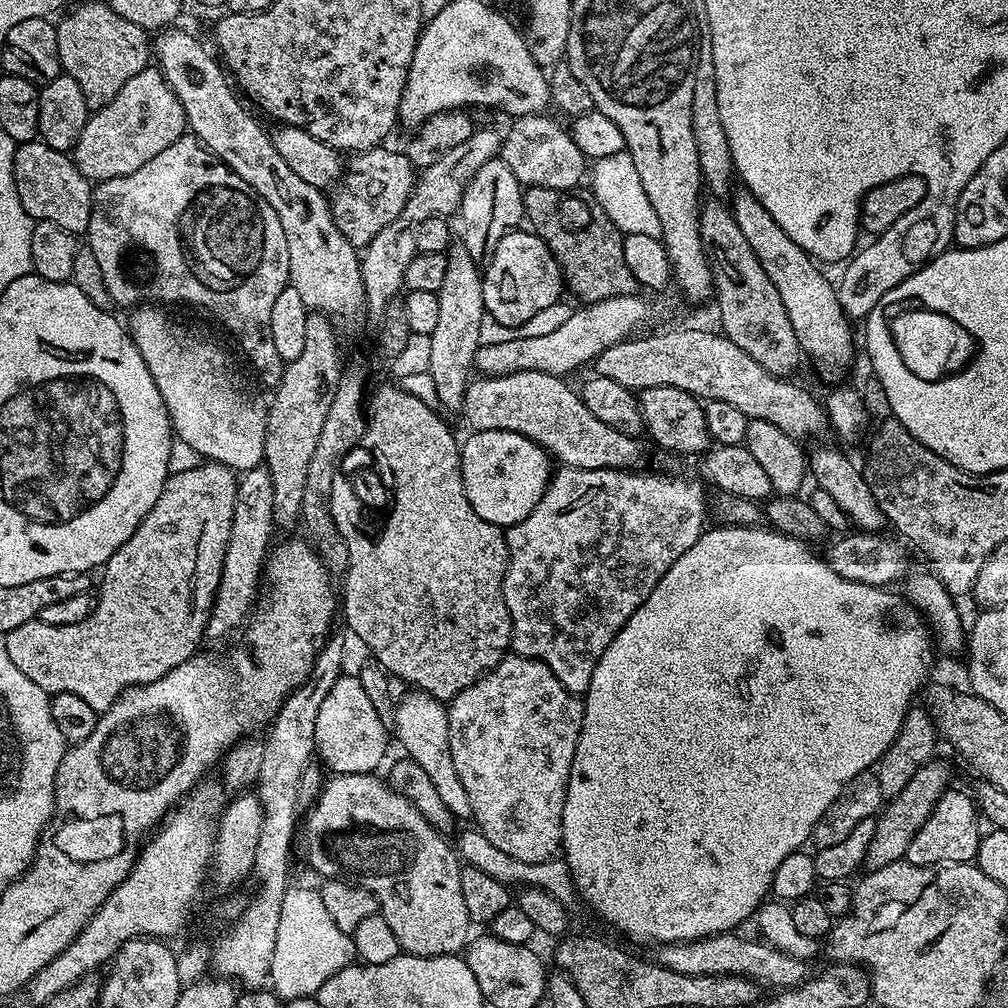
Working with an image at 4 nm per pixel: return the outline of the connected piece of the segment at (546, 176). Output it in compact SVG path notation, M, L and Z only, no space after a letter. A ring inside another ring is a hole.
M548 114L518 116L502 136L502 159L506 166L518 178L522 186L533 188L553 188L559 192L568 192L586 176L586 157L574 142L571 131L564 129ZM585 164L585 168L584 168Z

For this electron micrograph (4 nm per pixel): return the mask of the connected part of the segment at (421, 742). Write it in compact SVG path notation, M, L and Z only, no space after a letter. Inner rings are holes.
M408 690L401 700L399 697L395 701L391 727L394 729L395 739L397 736L401 746L408 751L405 752L407 759L422 766L422 770L426 770L426 774L430 774L430 782L434 782L434 790L438 790L438 796L442 798L442 802L446 802L446 808L452 812L453 817L471 817L470 798L467 797L461 779L454 770L454 758L450 754L450 726L448 725L447 707L430 694L419 690Z

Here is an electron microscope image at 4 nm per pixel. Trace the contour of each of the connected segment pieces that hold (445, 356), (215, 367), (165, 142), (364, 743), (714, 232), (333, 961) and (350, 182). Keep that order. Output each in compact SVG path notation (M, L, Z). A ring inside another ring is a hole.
M450 243L446 255L446 274L442 278L438 298L438 327L430 336L431 357L427 375L432 376L432 388L440 399L439 407L460 410L464 406L464 391L470 383L468 372L473 369L472 358L481 345L480 327L482 318L486 315L482 298L484 281L481 269L474 258L470 258L464 243Z
M140 306L131 313L132 324L130 323L130 335L134 346L138 346L138 354L142 354L142 362L146 362L146 370L154 378L154 386L158 386L158 394L162 394L162 402L166 406L168 416L172 419L172 430L175 439L186 442L195 450L201 458L213 464L225 464L227 468L235 470L237 473L245 472L251 468L261 467L264 459L264 443L266 442L266 426L268 425L268 409L265 401L260 401L250 389L244 385L244 380L232 369L232 364L228 361L228 356L216 344L207 344L200 336L195 336L188 328L183 328L180 324L175 324L160 306Z
M159 67L142 69L106 106L95 109L89 115L86 126L74 149L78 170L89 182L118 178L146 166L154 154L162 154L177 138L185 135L184 106L174 94Z
M341 674L330 686L330 692L318 706L318 722L314 722L314 738L316 752L324 759L325 769L333 768L333 773L372 774L384 760L384 751L388 748L389 729L382 722L378 710L374 710L374 702L370 702L370 694L362 690L359 675Z
M708 198L701 203L700 233L712 261L714 301L720 307L719 327L723 335L734 342L734 346L750 354L750 358L771 376L795 377L800 368L802 349L794 334L794 326L790 326L786 306L782 306L774 282L770 282L766 270L762 270L762 262L754 258L754 250L750 250L746 238L742 238L732 209L723 199Z
M308 888L294 896L292 894L282 900L282 914L279 915L269 976L273 989L286 1000L296 999L297 996L313 997L325 984L326 978L332 977L339 969L348 967L356 957L351 935L337 928L314 888Z
M381 146L351 157L348 173L335 185L330 196L332 217L346 239L358 250L368 247L378 232L401 213L415 184L416 170L405 153Z

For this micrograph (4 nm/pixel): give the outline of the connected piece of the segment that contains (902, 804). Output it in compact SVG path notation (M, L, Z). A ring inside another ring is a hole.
M933 758L928 763L922 764L914 774L914 778L910 778L910 782L906 782L906 790L902 790L902 794L891 797L881 807L875 817L874 842L870 842L870 850L864 859L864 868L868 872L878 870L882 866L890 866L907 857L910 842L914 842L914 834L918 834L918 830L922 830L926 818L930 818L940 795L949 791L951 784L948 783L951 780L951 770L939 758Z

